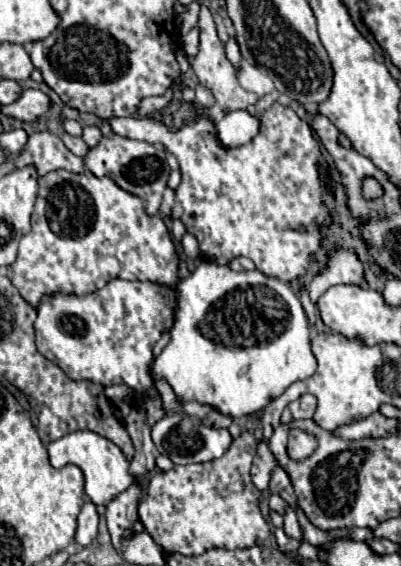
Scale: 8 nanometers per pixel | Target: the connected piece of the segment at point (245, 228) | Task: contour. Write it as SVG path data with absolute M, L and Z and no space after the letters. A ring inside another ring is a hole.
M274 103L272 107L268 107L262 115L262 121L260 121L260 131L258 135L252 139L252 143L246 143L242 147L234 147L234 149L226 149L218 143L216 139L216 129L214 129L214 123L202 115L196 115L192 123L188 123L186 127L182 127L180 131L176 133L170 133L160 121L154 121L154 119L140 119L140 117L110 117L106 119L112 127L112 131L116 135L122 135L122 137L130 137L130 139L142 139L142 141L148 141L148 143L162 143L166 147L168 153L172 153L176 159L178 159L178 165L180 165L180 171L182 171L182 183L180 187L176 189L176 203L174 203L174 209L172 209L172 217L176 219L182 219L188 233L192 233L198 243L200 243L200 253L204 257L210 257L210 259L216 259L216 263L224 263L228 265L234 257L250 257L254 263L256 263L256 269L262 271L264 275L268 277L278 277L280 281L292 281L292 279L298 279L300 275L306 273L308 265L310 265L310 255L316 253L320 249L320 227L324 225L326 217L332 215L332 205L334 205L334 197L332 195L326 195L324 189L322 189L322 179L320 179L320 169L318 169L318 163L324 161L322 153L320 153L320 145L318 141L314 139L314 135L310 133L310 125L306 121L302 121L290 107L284 107L280 103Z

